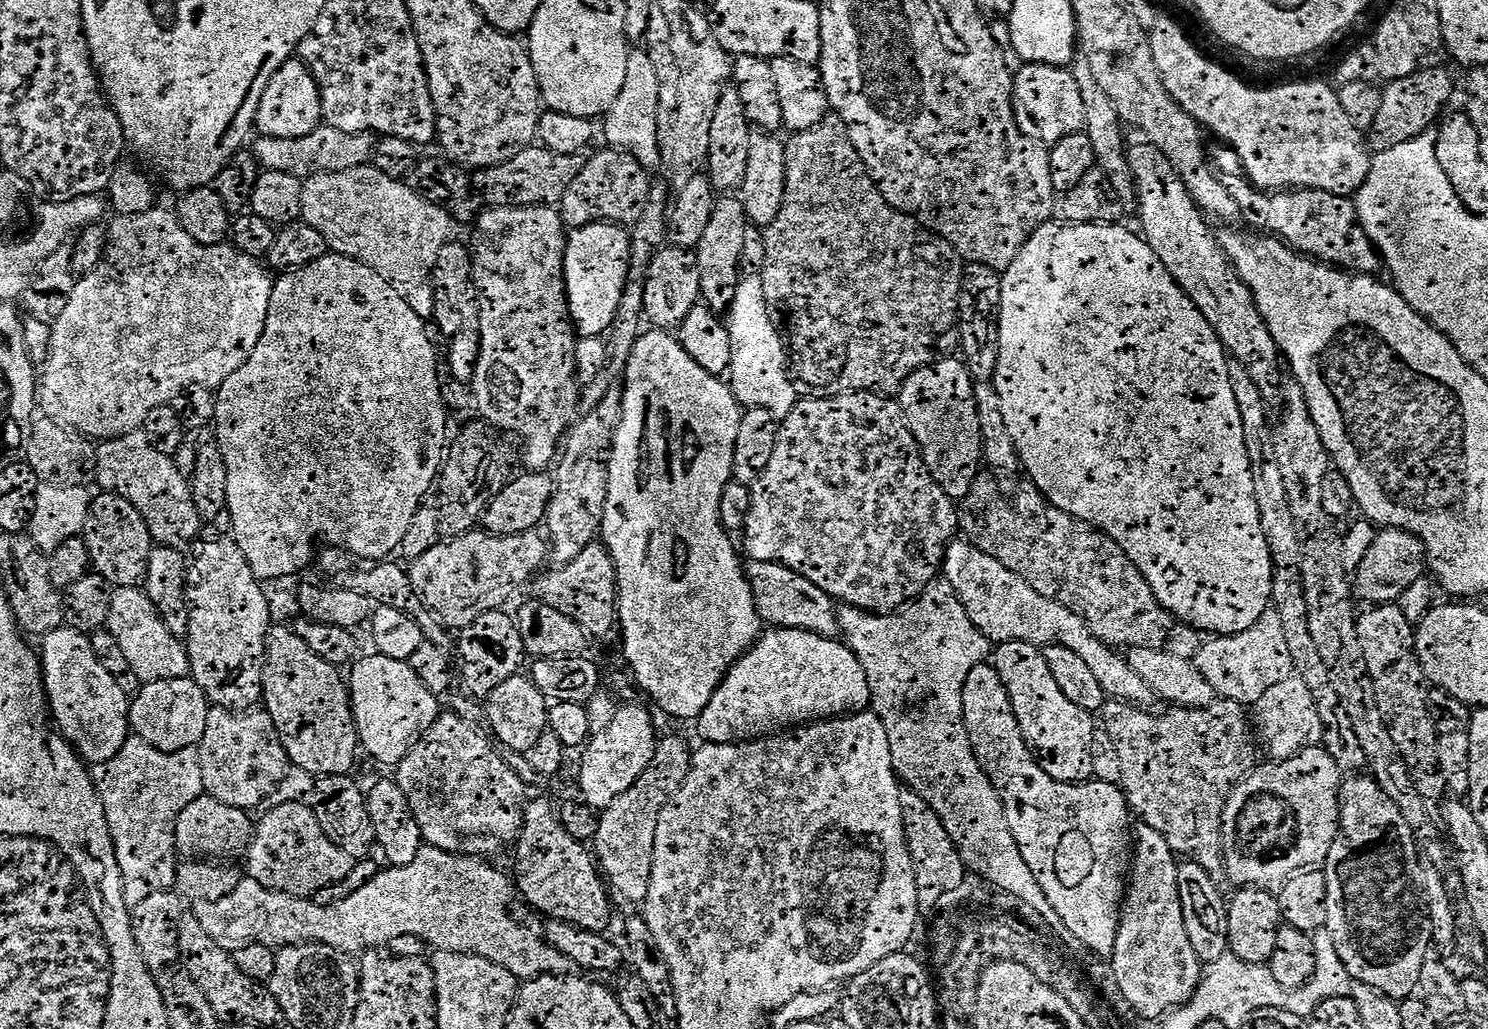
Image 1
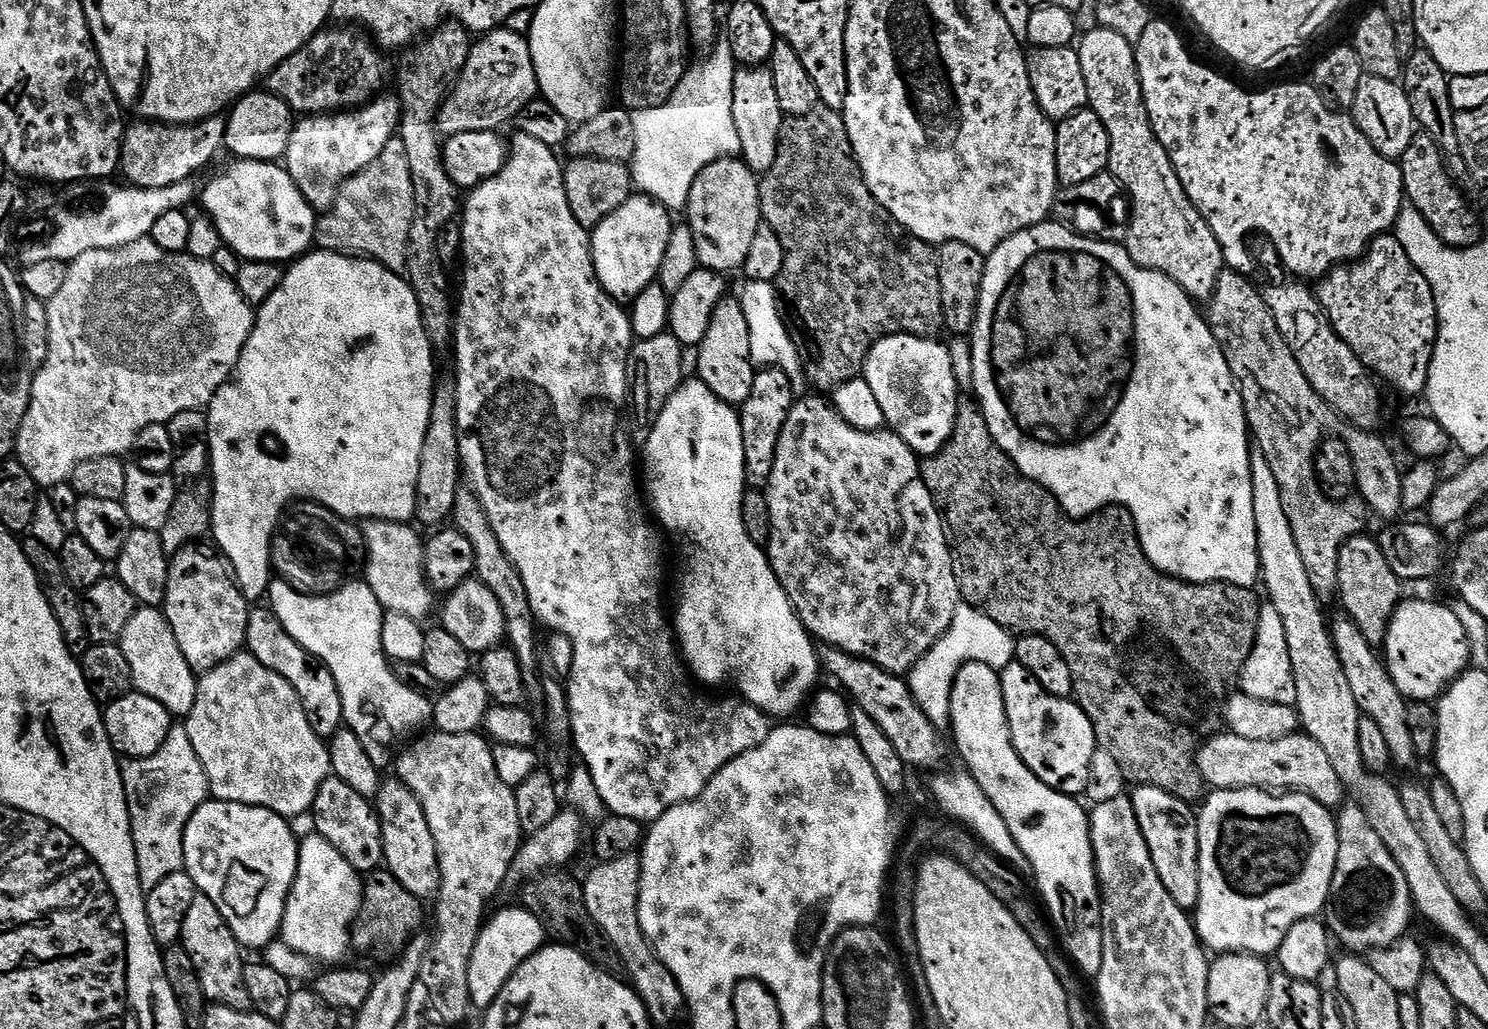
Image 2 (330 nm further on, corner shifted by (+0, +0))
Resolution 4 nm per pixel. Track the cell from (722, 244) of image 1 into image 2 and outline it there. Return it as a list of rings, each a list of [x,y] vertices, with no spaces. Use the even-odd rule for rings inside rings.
[[[726,298],[717,308],[710,324],[710,330],[706,332],[706,338],[698,345],[696,356],[695,375],[722,402],[733,406],[743,406],[746,398],[750,398],[750,390],[754,386],[758,368],[752,363],[750,354],[750,325],[746,323],[746,313],[739,299]]]

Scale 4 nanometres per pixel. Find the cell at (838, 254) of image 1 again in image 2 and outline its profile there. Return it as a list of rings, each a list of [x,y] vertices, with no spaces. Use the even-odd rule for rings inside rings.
[[[817,106],[810,114],[789,116],[780,127],[778,154],[774,158],[774,166],[763,173],[760,180],[760,215],[763,223],[769,224],[778,234],[784,251],[784,265],[778,281],[779,295],[786,305],[786,323],[800,352],[800,361],[809,385],[821,393],[828,394],[841,388],[846,382],[857,379],[864,371],[864,360],[877,342],[887,336],[923,336],[936,338],[945,331],[942,314],[942,286],[938,286],[938,266],[933,245],[912,236],[901,224],[891,216],[884,207],[870,194],[870,186],[862,174],[852,149],[850,138],[846,134],[846,122],[837,109]]]

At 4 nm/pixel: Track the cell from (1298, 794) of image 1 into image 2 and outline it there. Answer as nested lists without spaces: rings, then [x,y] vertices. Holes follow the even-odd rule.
[[[1221,788],[1208,796],[1202,807],[1196,817],[1200,851],[1196,935],[1212,954],[1246,952],[1271,957],[1271,952],[1279,953],[1292,926],[1319,917],[1328,907],[1338,862],[1337,817],[1326,805],[1301,792],[1273,794],[1263,788]]]

